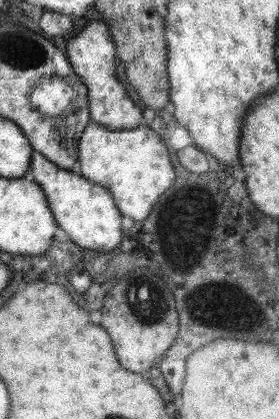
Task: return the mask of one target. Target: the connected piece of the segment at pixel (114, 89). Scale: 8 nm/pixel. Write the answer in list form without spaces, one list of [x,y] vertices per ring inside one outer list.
[[[94,16],[87,17],[79,23],[79,33],[66,42],[66,57],[74,73],[85,83],[87,90],[87,102],[91,110],[91,120],[99,123],[105,129],[112,131],[131,130],[141,122],[141,112],[135,108],[135,104],[127,98],[125,89],[113,74],[115,68],[114,42],[109,38],[108,26]]]

